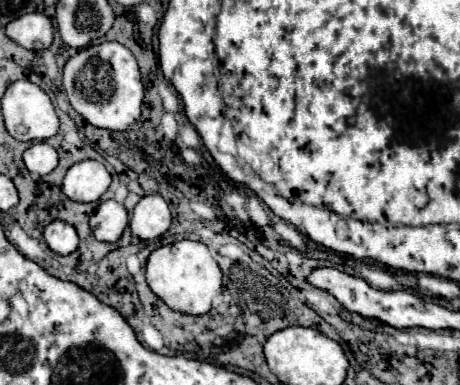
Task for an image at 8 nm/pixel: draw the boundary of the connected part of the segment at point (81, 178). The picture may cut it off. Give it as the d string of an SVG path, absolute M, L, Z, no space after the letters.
M82 160L68 168L62 192L74 202L96 202L110 186L112 178L98 160Z

